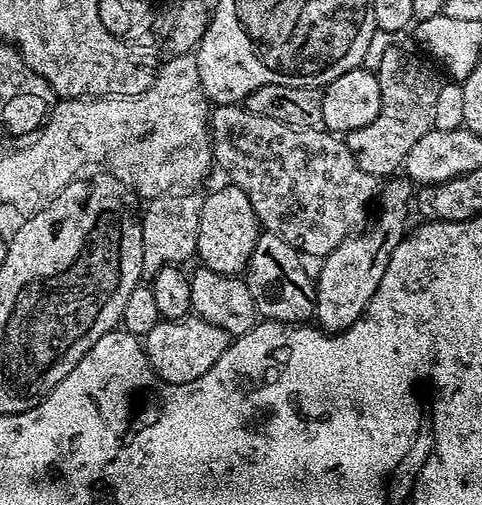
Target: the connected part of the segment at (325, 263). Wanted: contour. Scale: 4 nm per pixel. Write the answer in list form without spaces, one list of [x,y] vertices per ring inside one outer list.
[[[389,178],[384,181],[379,192],[379,207],[368,227],[339,242],[339,246],[335,246],[335,250],[331,250],[331,254],[327,254],[320,261],[319,278],[315,281],[315,320],[330,334],[346,332],[356,320],[360,320],[375,290],[379,290],[379,282],[383,282],[383,270],[387,270],[387,262],[395,246],[399,246],[401,239],[407,235],[405,219],[408,218],[409,212],[411,216],[411,197],[414,195],[415,185],[408,178],[397,179]]]

